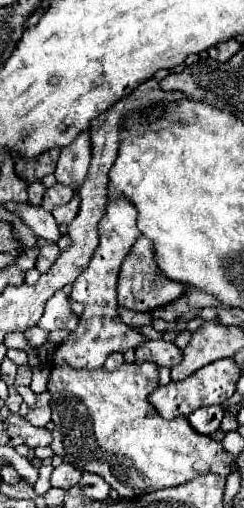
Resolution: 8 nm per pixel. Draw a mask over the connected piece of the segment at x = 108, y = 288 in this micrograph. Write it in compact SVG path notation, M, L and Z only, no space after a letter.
M117 199L107 205L107 215L99 221L99 245L89 261L89 267L73 283L73 291L69 295L73 301L81 301L85 305L81 313L81 323L55 349L53 353L55 367L67 363L77 369L97 369L97 367L103 367L105 359L111 353L125 353L129 349L137 349L141 343L147 341L147 337L143 337L137 329L125 325L117 313L117 307L119 307L117 305L117 275L119 275L121 263L129 255L137 237L141 235L137 229L135 217L137 217L137 211L127 199Z

